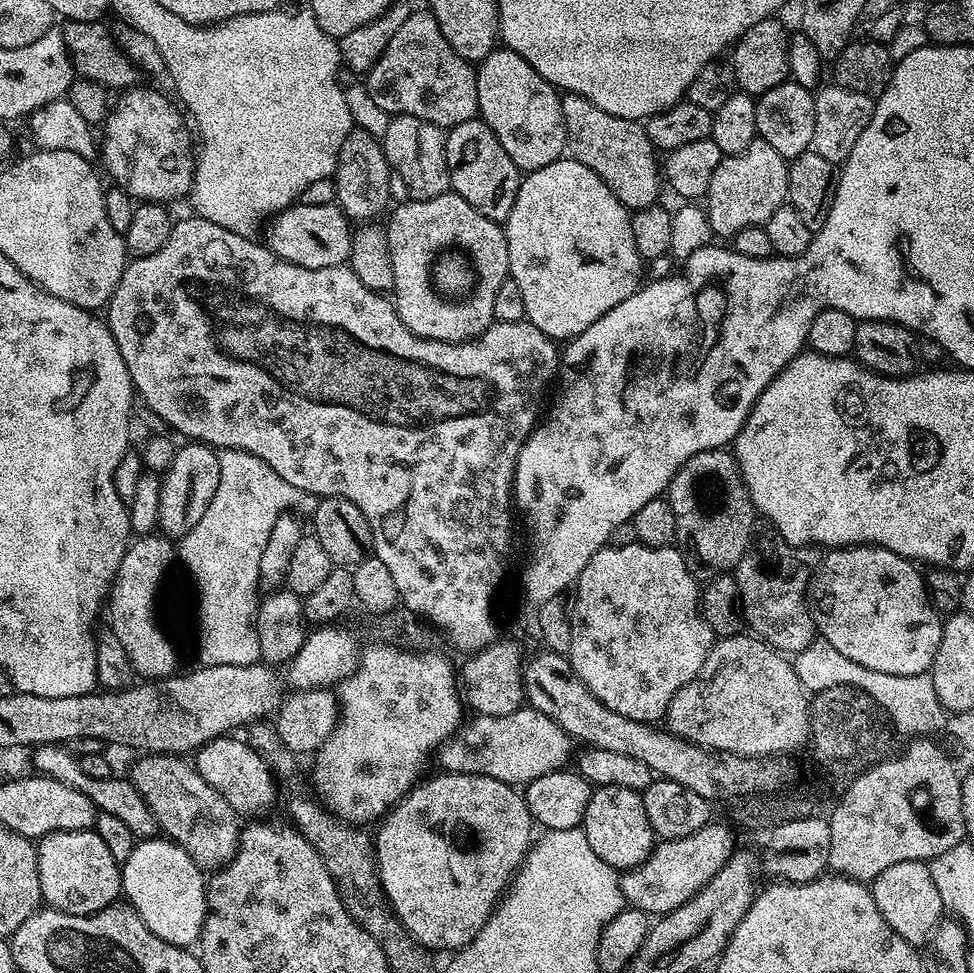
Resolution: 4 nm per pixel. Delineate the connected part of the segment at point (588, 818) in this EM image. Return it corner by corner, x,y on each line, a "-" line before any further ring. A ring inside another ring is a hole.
622,786
597,787
593,791
585,808
582,827
594,854
598,854
602,862
617,870
644,864
654,847
654,833
650,818
646,818
643,795

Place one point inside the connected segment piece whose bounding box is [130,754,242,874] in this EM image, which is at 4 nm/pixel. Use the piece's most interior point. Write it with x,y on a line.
185,808

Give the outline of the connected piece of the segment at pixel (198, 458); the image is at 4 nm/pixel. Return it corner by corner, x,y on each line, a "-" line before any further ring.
188,442
177,447
170,466
161,479
161,501
158,502
158,528
169,538
183,538
206,514
220,481
220,457
217,449
203,442

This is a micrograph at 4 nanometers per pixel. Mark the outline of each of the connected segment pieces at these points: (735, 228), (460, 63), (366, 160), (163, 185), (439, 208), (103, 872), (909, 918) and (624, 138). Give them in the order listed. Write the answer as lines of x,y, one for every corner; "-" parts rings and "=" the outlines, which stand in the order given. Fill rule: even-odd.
759,138
750,142
750,146
746,146
746,150
742,150
742,154
725,156
720,160
718,170
714,170
714,178
710,178
710,190
706,197
706,211
713,237
734,238
742,230
759,228
764,225
770,218
770,214
774,214
774,210
781,208
787,201
788,166
789,161
784,160
782,154
778,154
778,150
774,150
774,146
770,146
770,142
=
413,10
398,26
390,46
382,50
382,58
366,74
366,85
374,101
393,117
413,115
434,126
447,130
467,120
477,119
479,113
476,71
446,42
432,13
=
354,128
339,147
339,158
332,176
336,184
337,203
349,219
372,222
379,219
384,210
387,211
392,200
389,194
391,171
381,141
362,129
=
140,87
121,91
120,101
117,99
111,105
111,112
102,124
104,164
116,179
113,181
137,201
169,202
179,196
187,197
194,175
193,133
190,128
188,133
185,117
175,103
172,105
162,93
152,88
=
451,190
428,201
409,198
395,207
390,212
392,217
386,220
386,227
390,262
394,262
392,292
396,313
411,332
427,340
449,340
452,344
475,340
494,323
494,298
498,295
498,286
510,276
504,228
497,221
478,214
466,198
=
94,830
52,832
39,837
36,857
42,900
49,909
69,912
71,916
88,916
117,903
116,895
119,897
122,892
122,868
=
925,861
894,862
894,866
886,866
882,874
871,881
872,897
886,922
907,944
913,946
927,945
946,909
938,894
938,886
934,886
931,867
=
564,92
560,100
568,136
567,151
570,153
571,159
594,170
594,174
598,174
598,178
602,178
602,182
606,182
606,186
624,203
625,208
635,210
657,203
661,199
662,164
658,159
658,149
653,146
650,138
644,132
644,124
635,120
618,118
614,114
606,114
606,110
602,110
602,106
594,106
594,102
573,92

